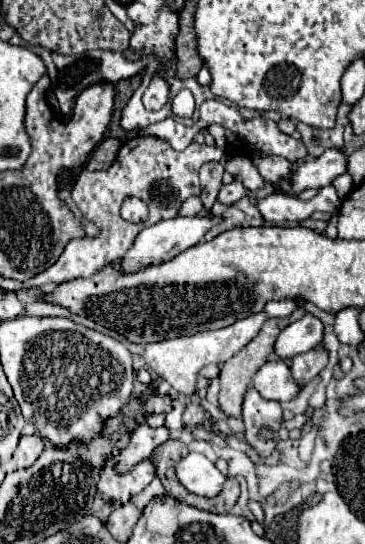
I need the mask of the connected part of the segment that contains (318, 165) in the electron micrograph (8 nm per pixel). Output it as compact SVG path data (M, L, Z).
M331 147L325 149L325 153L317 159L305 161L301 163L295 171L293 171L293 181L281 181L275 185L275 191L293 191L293 193L301 193L307 187L313 189L321 189L325 185L331 185L335 177L347 173L347 155L343 153L343 149Z

